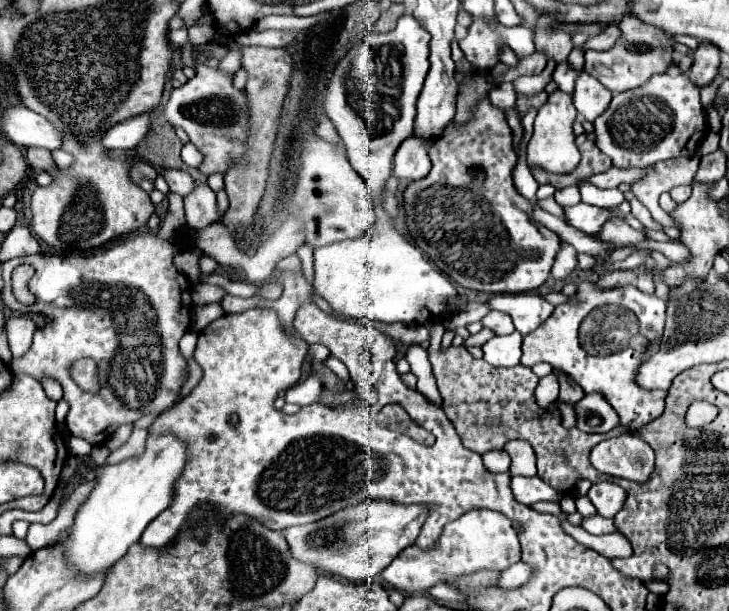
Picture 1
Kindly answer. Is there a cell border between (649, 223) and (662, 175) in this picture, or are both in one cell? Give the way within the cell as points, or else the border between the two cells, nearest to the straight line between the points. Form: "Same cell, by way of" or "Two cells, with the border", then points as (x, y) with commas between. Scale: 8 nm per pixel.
Two cells, with the border (632, 191), (634, 195), (639, 199), (639, 202), (642, 202), (650, 210), (652, 217), (658, 223), (660, 223), (660, 225), (662, 225), (663, 228)

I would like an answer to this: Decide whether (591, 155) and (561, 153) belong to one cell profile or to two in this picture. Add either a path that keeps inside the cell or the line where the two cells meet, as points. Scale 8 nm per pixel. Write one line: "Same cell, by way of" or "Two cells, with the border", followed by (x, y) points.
Two cells, with the border (554, 174), (571, 173), (578, 166), (578, 163), (581, 159), (581, 155), (579, 149), (577, 148), (577, 145), (575, 144), (575, 137)

